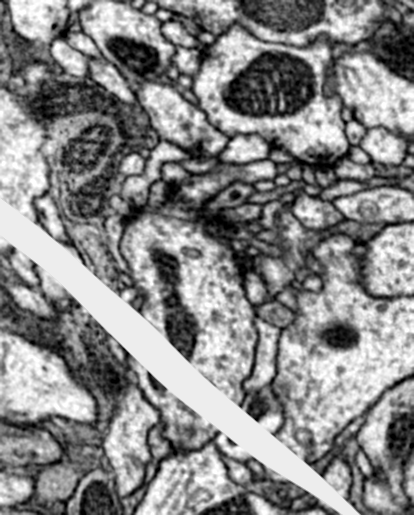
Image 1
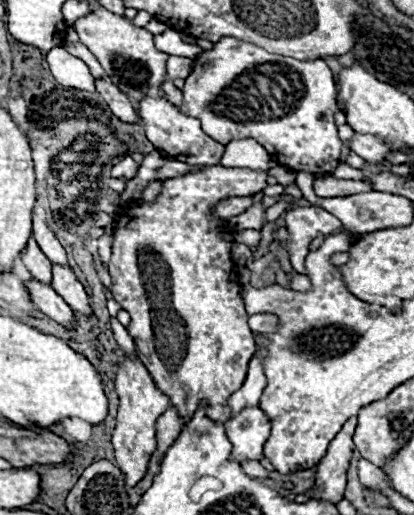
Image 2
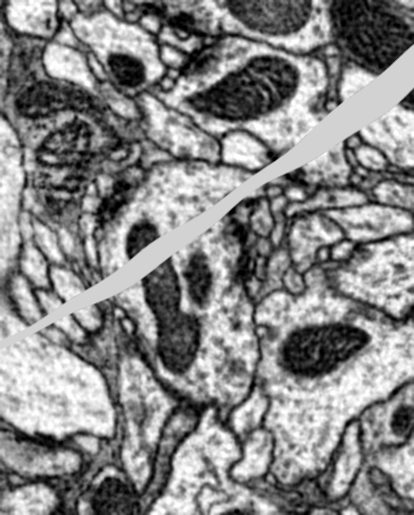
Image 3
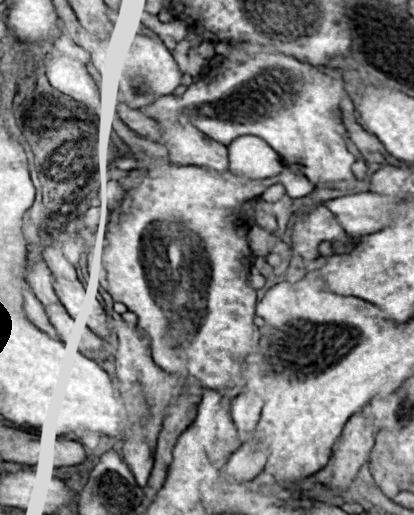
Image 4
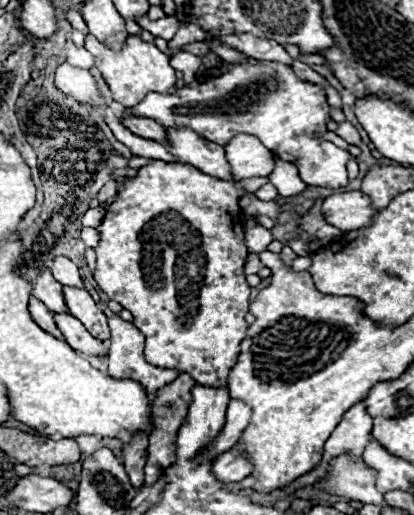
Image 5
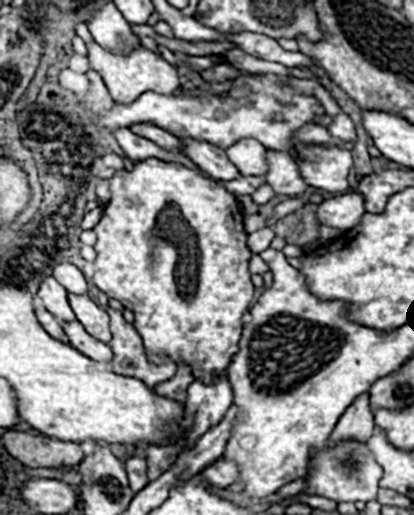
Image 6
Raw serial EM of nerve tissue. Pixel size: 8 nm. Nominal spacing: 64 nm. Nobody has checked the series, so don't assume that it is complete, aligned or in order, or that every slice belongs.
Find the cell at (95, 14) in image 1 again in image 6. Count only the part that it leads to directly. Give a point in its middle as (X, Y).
(141, 71)

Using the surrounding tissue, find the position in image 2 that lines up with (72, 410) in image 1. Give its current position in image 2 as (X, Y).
(76, 405)

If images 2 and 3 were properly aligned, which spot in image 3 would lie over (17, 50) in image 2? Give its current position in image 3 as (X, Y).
(11, 41)

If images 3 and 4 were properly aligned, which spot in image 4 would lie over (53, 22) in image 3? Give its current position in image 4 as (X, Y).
(53, 29)

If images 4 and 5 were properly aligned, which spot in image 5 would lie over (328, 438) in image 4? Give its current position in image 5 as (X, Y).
(322, 436)

